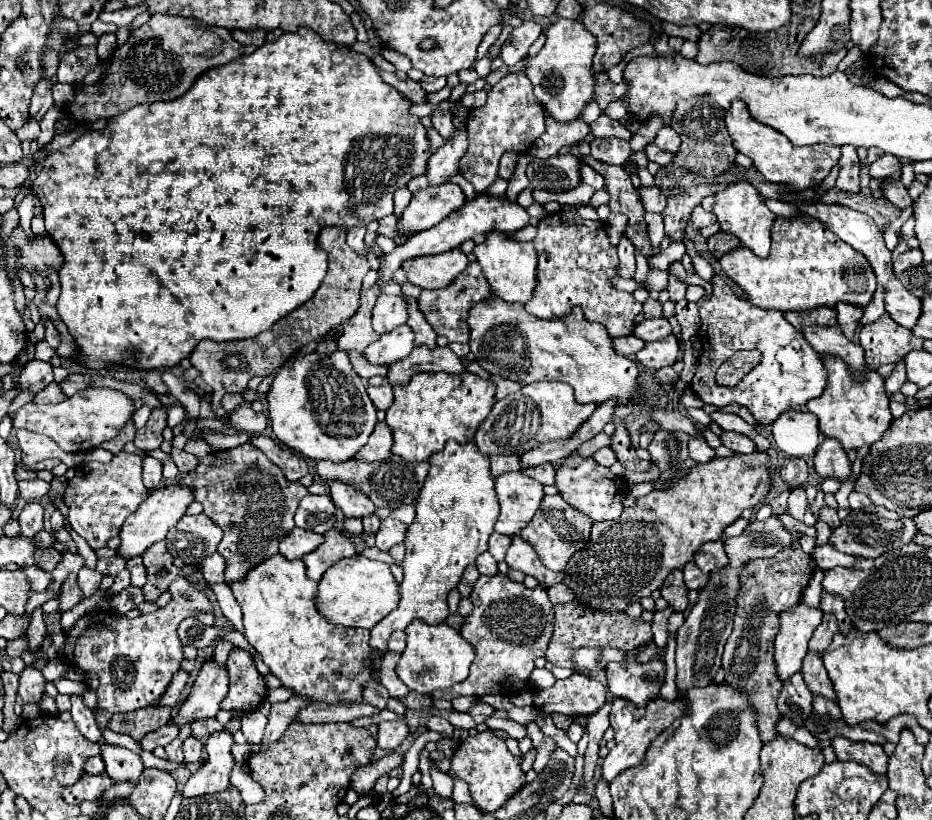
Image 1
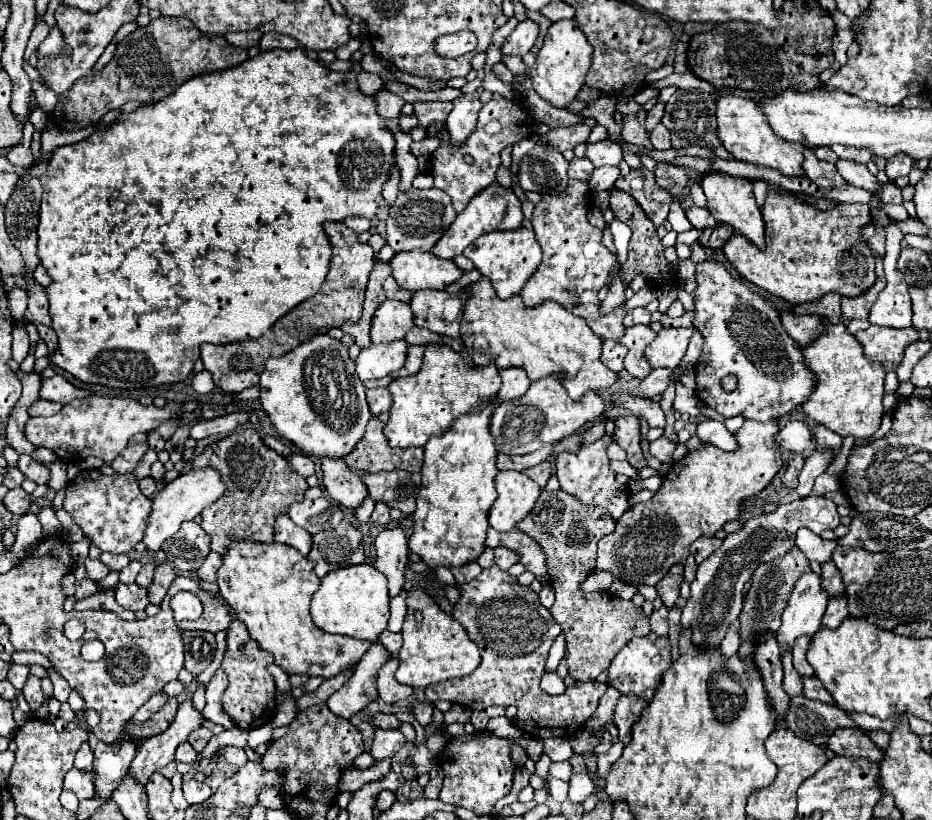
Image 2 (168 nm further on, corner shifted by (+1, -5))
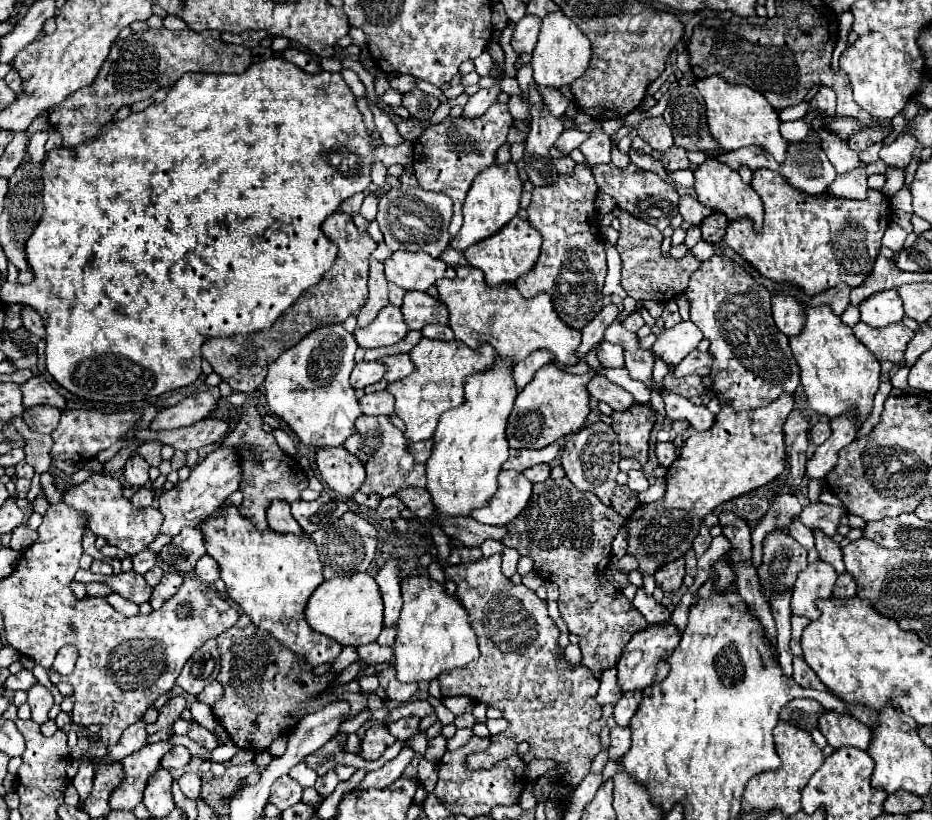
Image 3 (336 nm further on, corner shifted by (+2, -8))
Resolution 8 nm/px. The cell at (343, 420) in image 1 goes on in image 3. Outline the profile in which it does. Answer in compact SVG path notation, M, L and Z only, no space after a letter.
M334 323L306 335L298 345L294 345L290 351L282 353L268 365L268 375L264 381L268 409L296 433L300 443L310 447L342 447L344 441L356 431L356 419L364 415L364 409L356 397L356 389L348 381L354 369L356 349L358 343L354 335L348 333L340 323Z

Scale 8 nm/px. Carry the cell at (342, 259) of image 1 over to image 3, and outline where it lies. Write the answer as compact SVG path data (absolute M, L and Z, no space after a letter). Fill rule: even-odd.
M334 213L322 223L324 235L338 245L338 257L330 271L324 273L322 281L318 281L312 289L308 289L290 309L286 309L280 319L268 329L268 331L258 331L248 337L226 337L226 339L210 339L202 345L202 357L212 365L214 373L222 377L234 391L240 393L254 393L266 377L266 367L278 359L286 349L296 345L300 339L304 339L308 333L330 325L330 323L342 323L348 317L356 317L360 307L366 303L368 297L368 259L370 253L376 249L376 243L366 235L356 229L352 223L350 215L344 213ZM258 363L264 363L258 367ZM242 365L250 369L248 373L242 373Z

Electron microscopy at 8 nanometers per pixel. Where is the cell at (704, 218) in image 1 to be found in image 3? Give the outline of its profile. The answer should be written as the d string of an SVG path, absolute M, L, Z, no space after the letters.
M682 195L678 201L678 213L684 217L684 221L688 221L690 225L700 225L702 219L706 219L710 213L710 209L706 209L704 205L698 205L698 199L694 195Z

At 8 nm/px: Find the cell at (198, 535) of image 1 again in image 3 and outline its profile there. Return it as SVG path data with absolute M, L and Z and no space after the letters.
M184 527L164 549L160 551L160 559L168 565L168 569L188 575L194 571L196 561L206 553L202 531L196 527Z

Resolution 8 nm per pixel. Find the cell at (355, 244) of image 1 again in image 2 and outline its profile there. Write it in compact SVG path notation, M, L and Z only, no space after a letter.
M349 216L343 220L353 232L365 232L371 228L371 220L365 218L365 216Z

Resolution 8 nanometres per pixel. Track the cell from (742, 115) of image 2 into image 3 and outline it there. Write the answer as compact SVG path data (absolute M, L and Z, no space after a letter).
M706 77L696 81L696 89L702 93L706 101L706 115L708 115L708 127L714 139L720 143L724 151L736 151L746 145L758 145L762 147L770 157L774 157L780 165L784 163L788 143L780 137L778 125L778 113L776 109L754 89L746 85L728 85L722 81L722 77Z

